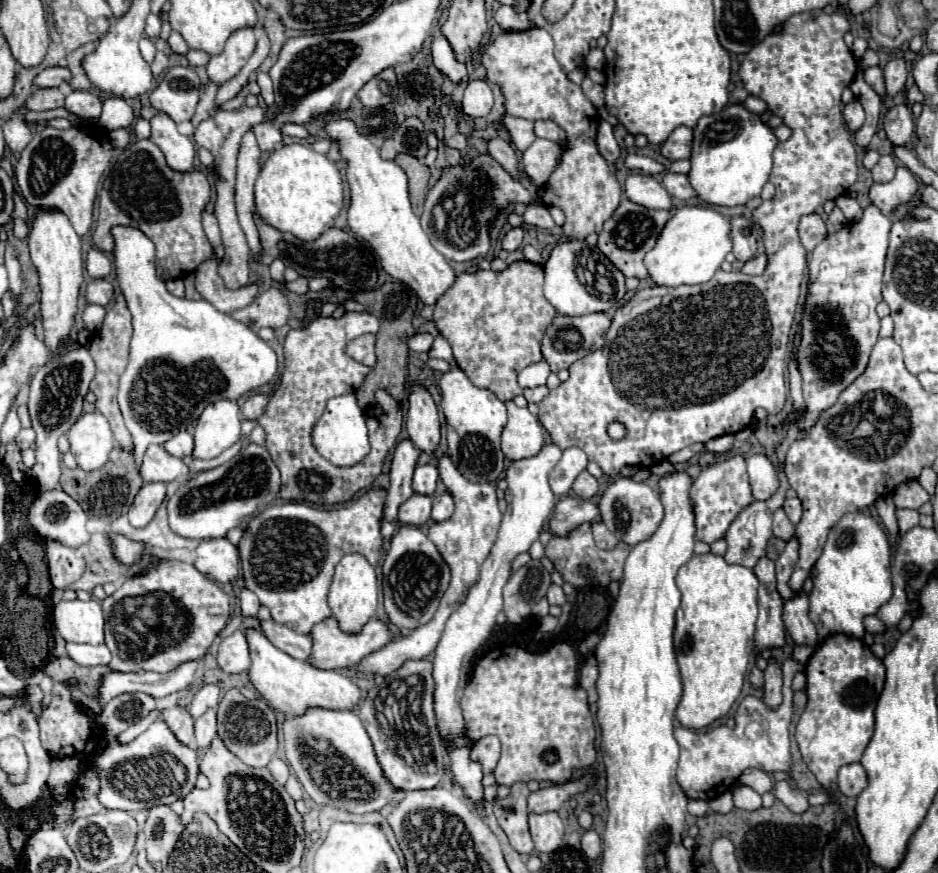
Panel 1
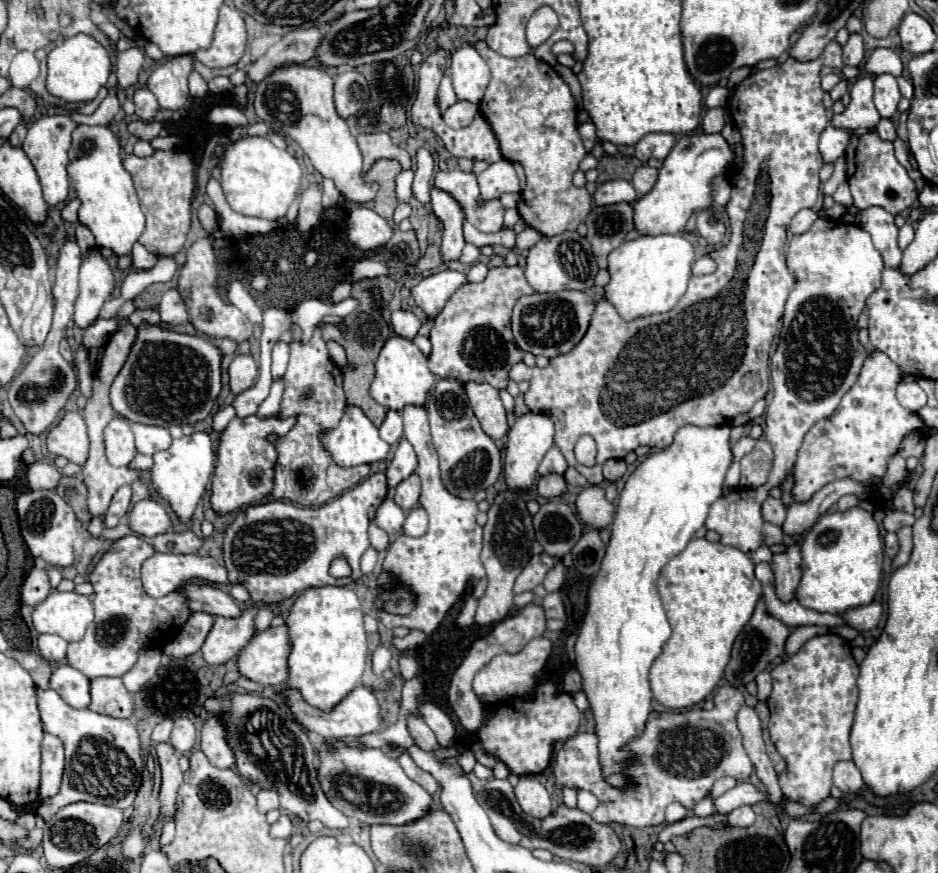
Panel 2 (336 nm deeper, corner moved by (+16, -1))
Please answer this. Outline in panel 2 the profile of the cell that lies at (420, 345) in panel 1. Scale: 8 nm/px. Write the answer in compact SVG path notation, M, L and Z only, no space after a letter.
M400 309L400 311L392 313L392 329L394 329L396 335L400 335L404 339L414 339L420 325L422 325L420 319L412 311Z

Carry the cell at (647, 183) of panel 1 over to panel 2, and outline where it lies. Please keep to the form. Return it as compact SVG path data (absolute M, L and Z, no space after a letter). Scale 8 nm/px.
M614 179L614 181L606 181L604 185L600 185L594 193L594 201L596 205L612 205L612 203L632 203L636 201L636 189L632 187L630 181L626 179Z

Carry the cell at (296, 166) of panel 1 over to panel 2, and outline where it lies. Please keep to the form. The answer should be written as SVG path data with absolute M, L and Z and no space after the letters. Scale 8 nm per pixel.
M258 122L250 126L248 135L220 149L224 155L220 169L220 183L230 207L242 215L278 221L286 217L288 207L298 191L305 188L302 167L296 157L286 150L284 136L274 134L270 125Z

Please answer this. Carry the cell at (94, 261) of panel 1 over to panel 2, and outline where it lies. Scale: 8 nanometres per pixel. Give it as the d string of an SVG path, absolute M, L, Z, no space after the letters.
M76 223L76 235L74 237L76 237L76 243L82 251L88 251L94 247L94 235L82 223Z

